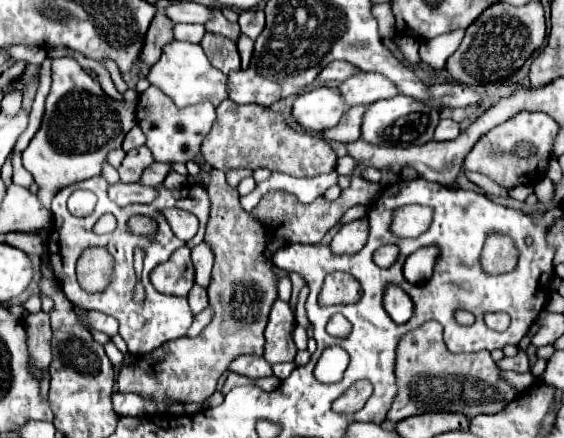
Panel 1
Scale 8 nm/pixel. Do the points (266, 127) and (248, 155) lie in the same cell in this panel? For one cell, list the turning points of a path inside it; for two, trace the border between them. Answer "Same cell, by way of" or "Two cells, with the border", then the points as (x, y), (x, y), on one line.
Same cell, by way of (259, 144)

